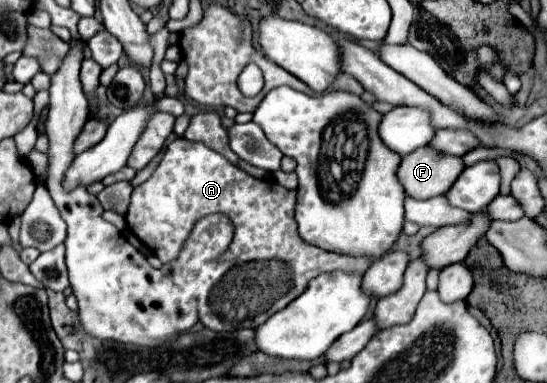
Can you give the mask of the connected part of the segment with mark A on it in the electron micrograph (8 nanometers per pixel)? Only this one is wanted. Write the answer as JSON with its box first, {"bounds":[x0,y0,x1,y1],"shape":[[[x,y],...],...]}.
{"bounds":[125,138,373,332],"shape":[[[185,138],[171,142],[153,176],[133,190],[125,220],[129,230],[147,248],[151,248],[161,262],[171,262],[178,257],[195,223],[209,214],[225,214],[235,226],[229,248],[215,260],[207,262],[201,270],[203,292],[201,292],[201,304],[199,304],[199,320],[215,332],[257,328],[275,312],[283,310],[289,302],[293,302],[307,288],[309,280],[313,280],[315,276],[323,272],[333,272],[333,270],[363,274],[373,262],[371,256],[363,258],[363,256],[333,254],[303,242],[301,236],[297,234],[297,222],[293,218],[295,190],[287,190],[271,178],[253,178],[239,166],[225,160],[215,150],[207,148],[205,144],[189,142]]]}

